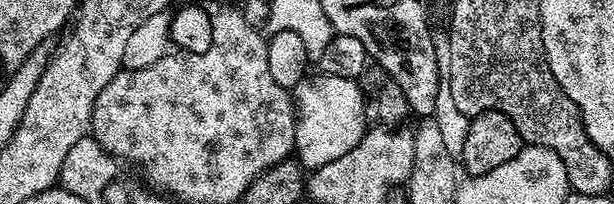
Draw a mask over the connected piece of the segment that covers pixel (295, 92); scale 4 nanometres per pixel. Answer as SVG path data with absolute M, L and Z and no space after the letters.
M323 72L315 73L305 75L291 91L295 110L294 154L298 162L308 170L348 154L366 131L366 96L359 81Z

